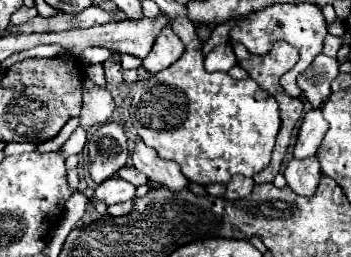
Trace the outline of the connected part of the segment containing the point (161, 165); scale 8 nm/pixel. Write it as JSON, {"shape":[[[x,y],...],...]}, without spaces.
{"shape":[[[135,138],[135,148],[131,152],[131,162],[149,180],[153,180],[157,184],[163,184],[163,186],[171,188],[173,192],[179,192],[179,188],[187,188],[187,178],[181,174],[179,164],[159,158],[157,152],[153,148],[147,148],[143,144],[143,140],[139,140],[139,138]]]}

